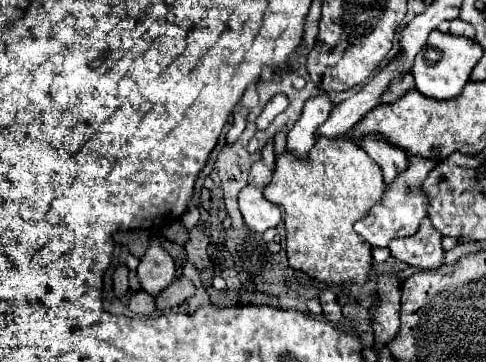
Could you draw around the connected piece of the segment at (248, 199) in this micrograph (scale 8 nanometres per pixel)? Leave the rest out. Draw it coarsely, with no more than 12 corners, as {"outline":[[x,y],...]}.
{"outline":[[260,188],[238,194],[244,222],[254,232],[278,226],[282,212]]}

